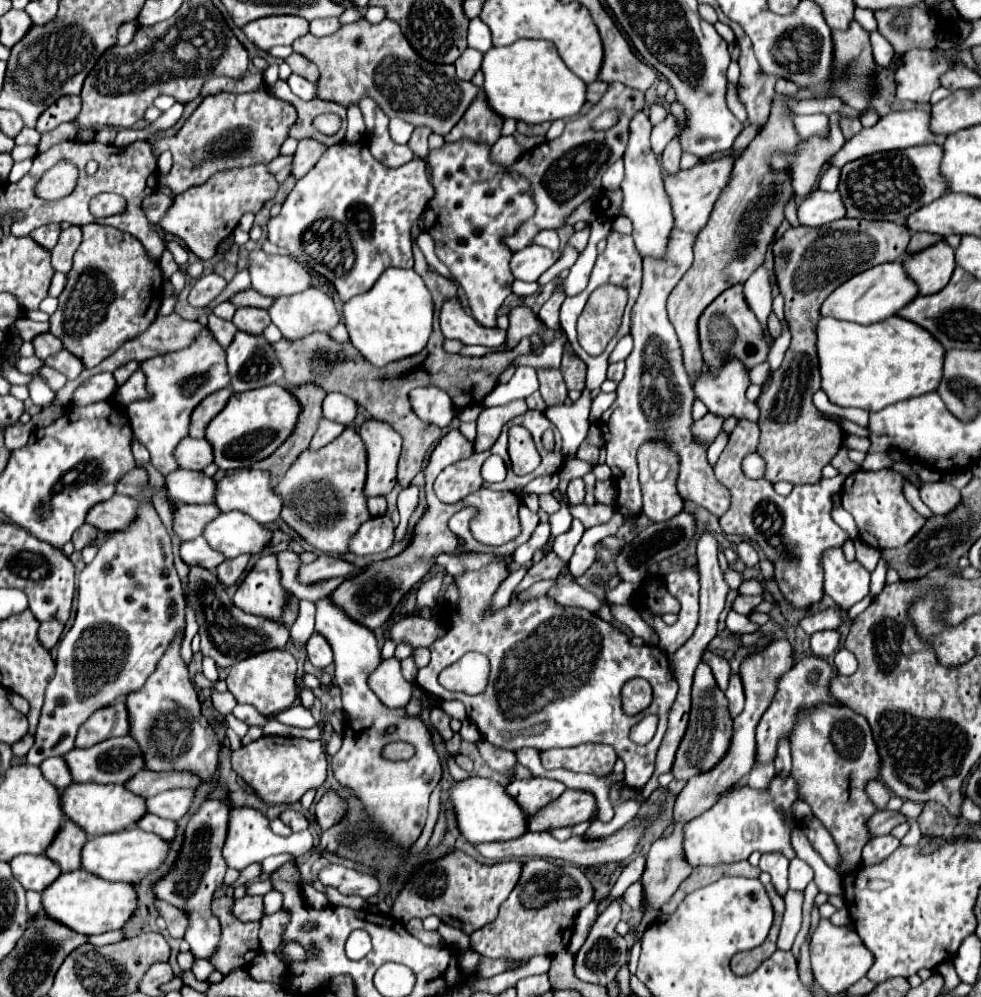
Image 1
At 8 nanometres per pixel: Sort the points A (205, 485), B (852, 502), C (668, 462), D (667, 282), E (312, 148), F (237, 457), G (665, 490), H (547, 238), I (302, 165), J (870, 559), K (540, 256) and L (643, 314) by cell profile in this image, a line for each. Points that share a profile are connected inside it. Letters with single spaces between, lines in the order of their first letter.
A
B
C G
D L
E I
F
H
J
K

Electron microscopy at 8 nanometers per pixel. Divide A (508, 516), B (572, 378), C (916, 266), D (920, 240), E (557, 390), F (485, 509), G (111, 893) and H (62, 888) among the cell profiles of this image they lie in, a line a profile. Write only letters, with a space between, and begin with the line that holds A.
A F
B
C
D
E
G H

